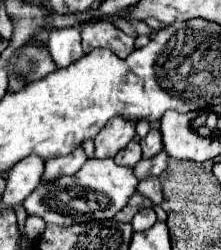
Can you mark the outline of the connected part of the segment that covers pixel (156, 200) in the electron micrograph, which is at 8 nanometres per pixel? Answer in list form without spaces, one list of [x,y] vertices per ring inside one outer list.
[[[148,177],[148,179],[142,179],[138,183],[138,191],[142,195],[146,195],[148,199],[152,199],[154,205],[160,205],[162,203],[162,187],[160,187],[160,179],[158,177]]]

